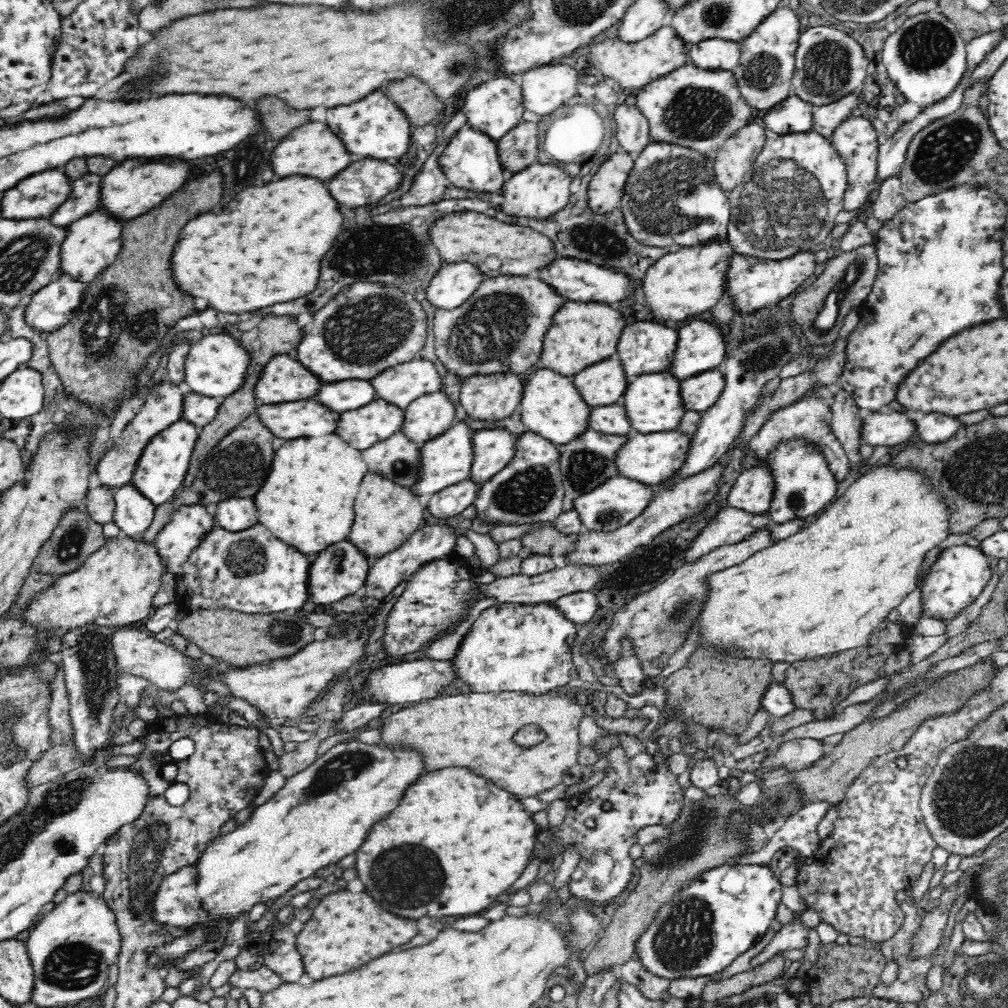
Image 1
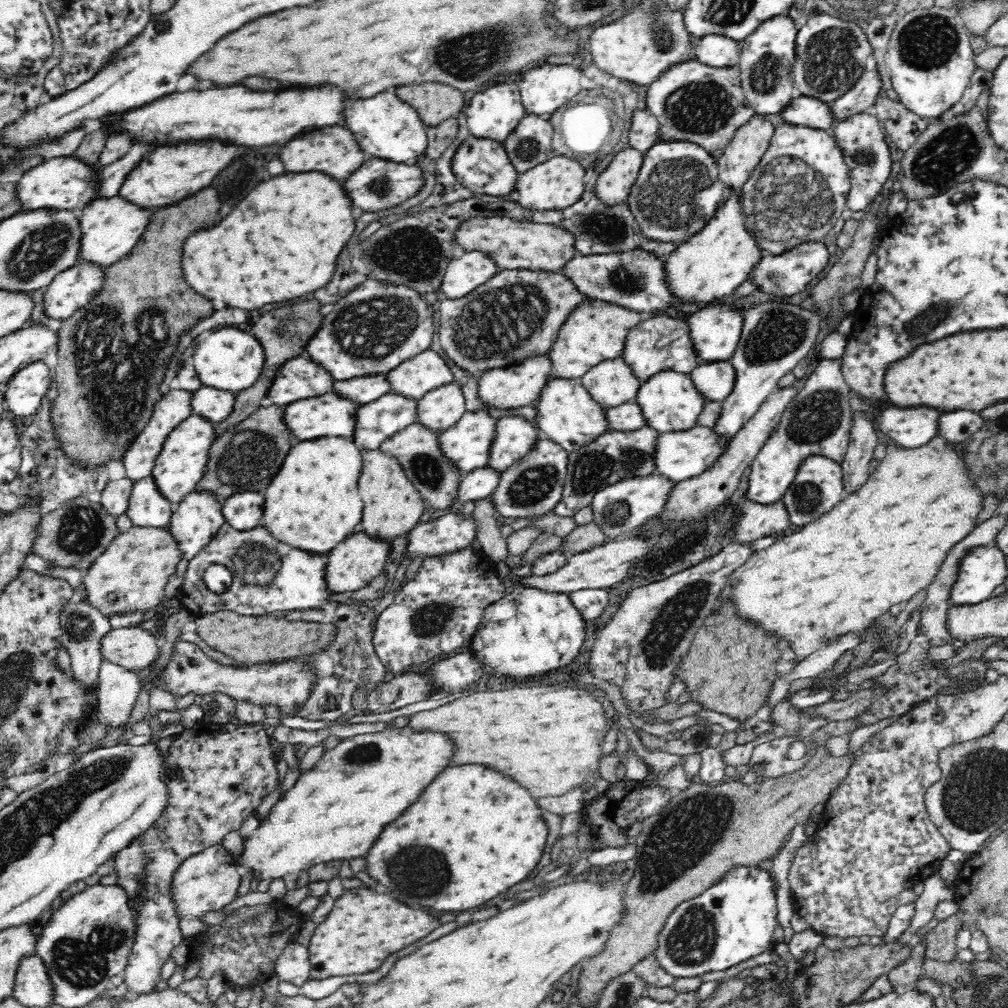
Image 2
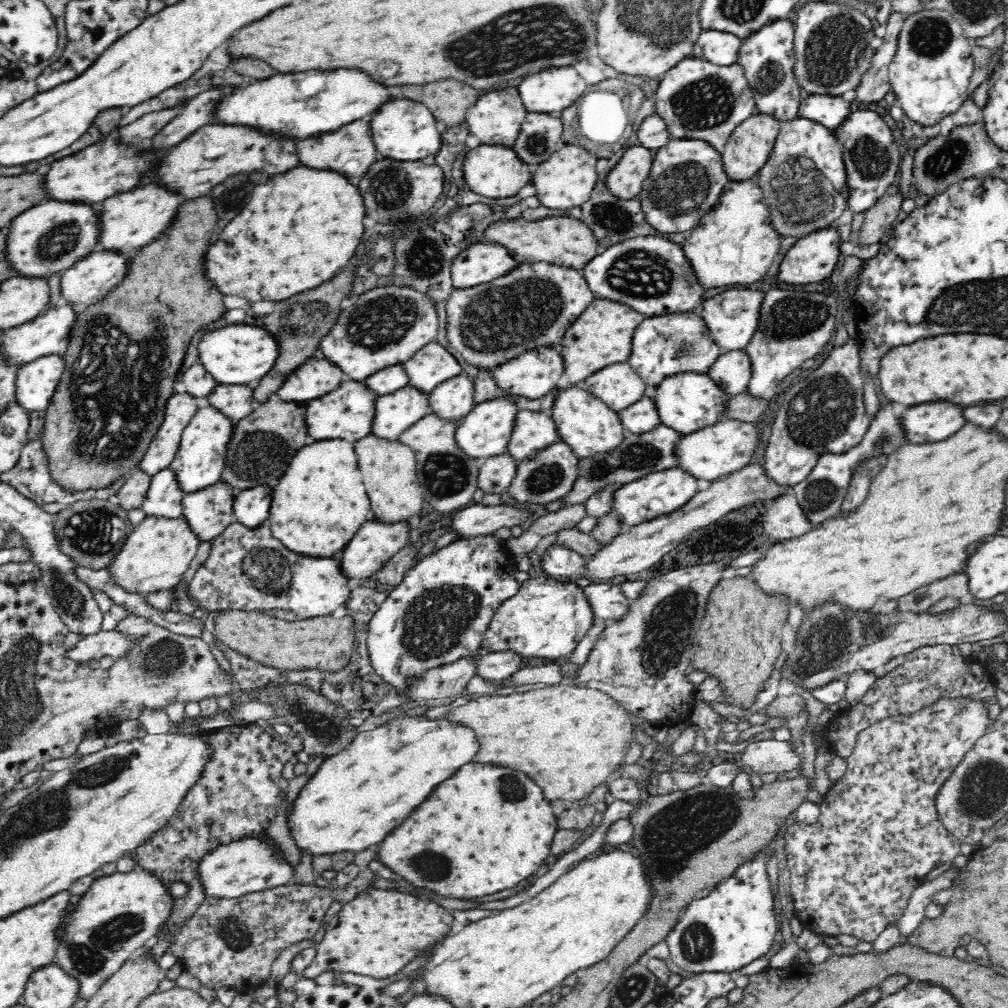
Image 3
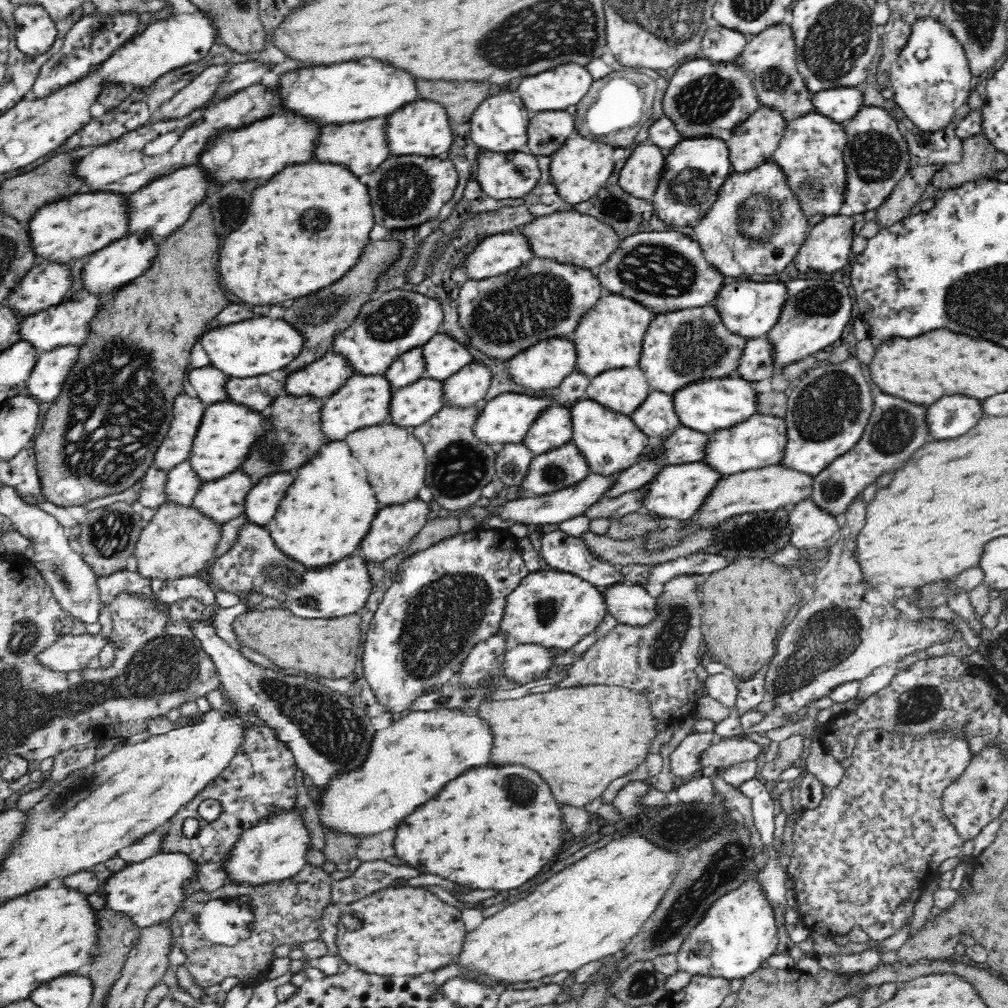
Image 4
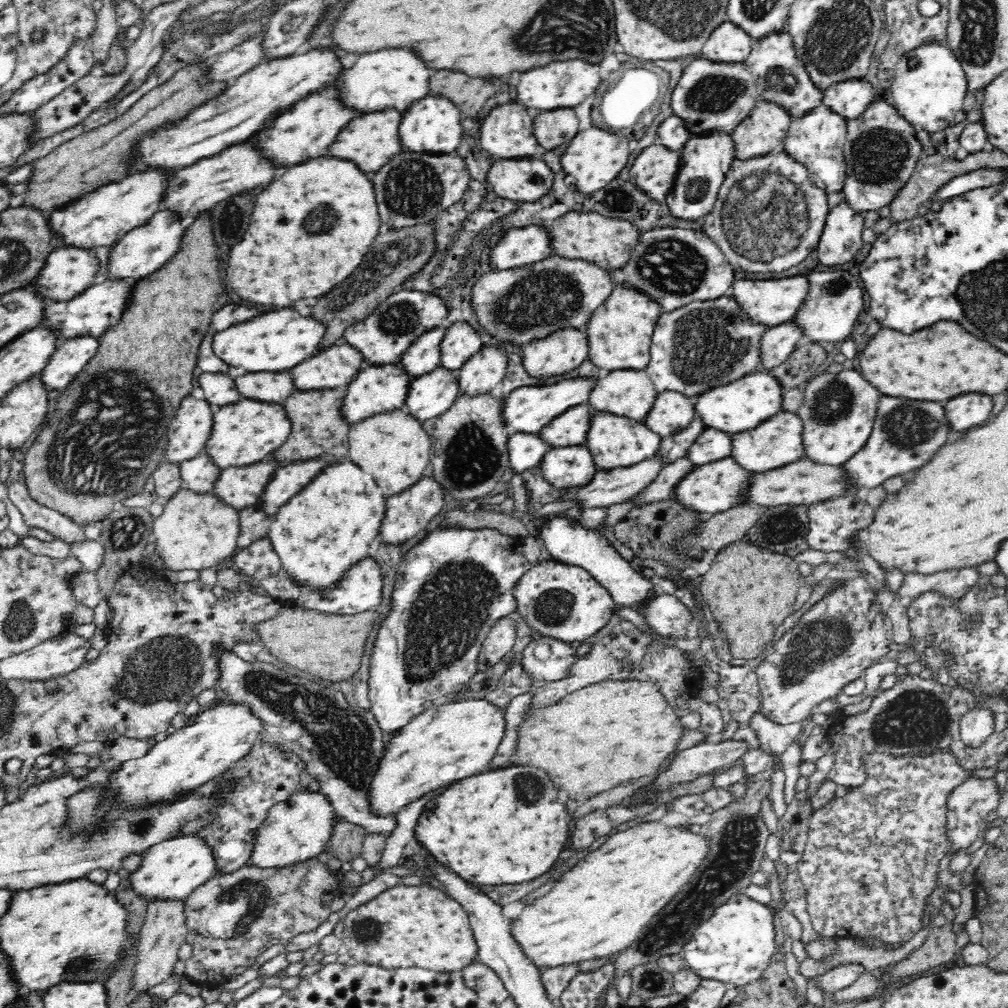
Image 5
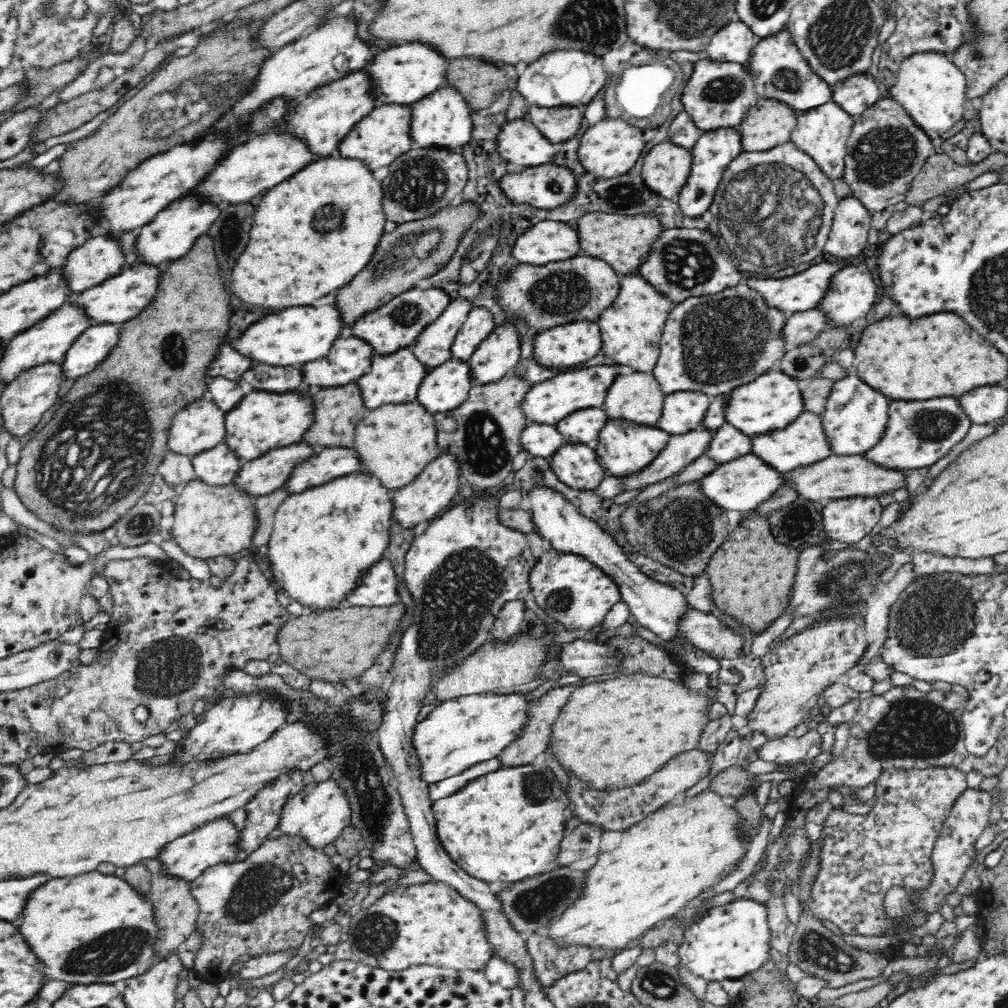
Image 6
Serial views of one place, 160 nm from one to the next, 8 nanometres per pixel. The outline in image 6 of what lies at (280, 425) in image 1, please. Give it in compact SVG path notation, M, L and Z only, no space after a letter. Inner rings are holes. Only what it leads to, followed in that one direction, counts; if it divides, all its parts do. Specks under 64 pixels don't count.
M412 346L404 347L392 354L377 354L368 374L358 382L364 397L364 403L371 410L385 404L414 402L418 398L420 385L430 369L426 367L412 351Z

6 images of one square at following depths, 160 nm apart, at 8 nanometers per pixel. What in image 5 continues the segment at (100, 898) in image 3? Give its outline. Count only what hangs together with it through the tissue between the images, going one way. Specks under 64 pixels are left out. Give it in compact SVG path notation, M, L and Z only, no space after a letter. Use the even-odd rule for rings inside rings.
M200 834L180 836L167 842L152 846L148 853L142 856L142 866L130 874L130 881L138 893L146 900L152 897L184 899L212 875L217 873L216 855L207 839Z

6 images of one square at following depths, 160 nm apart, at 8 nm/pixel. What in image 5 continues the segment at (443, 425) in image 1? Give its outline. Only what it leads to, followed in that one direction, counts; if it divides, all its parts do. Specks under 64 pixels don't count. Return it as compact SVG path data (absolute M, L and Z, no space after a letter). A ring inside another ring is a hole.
M484 346L457 371L460 390L468 395L497 391L509 366L509 353L501 346Z

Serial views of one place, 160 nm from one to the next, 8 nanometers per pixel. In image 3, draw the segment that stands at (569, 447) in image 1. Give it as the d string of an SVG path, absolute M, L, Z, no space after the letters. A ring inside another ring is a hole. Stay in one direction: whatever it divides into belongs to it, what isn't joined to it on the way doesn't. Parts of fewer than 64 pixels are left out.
M660 424L658 428L654 428L652 432L646 434L628 432L624 443L610 454L600 454L594 458L580 458L580 476L576 478L574 488L562 498L562 508L585 503L588 497L591 497L599 488L608 483L622 483L624 485L634 482L634 480L640 480L651 472L678 467L680 459L676 453L678 450L676 446L678 446L682 436L683 434L676 429Z

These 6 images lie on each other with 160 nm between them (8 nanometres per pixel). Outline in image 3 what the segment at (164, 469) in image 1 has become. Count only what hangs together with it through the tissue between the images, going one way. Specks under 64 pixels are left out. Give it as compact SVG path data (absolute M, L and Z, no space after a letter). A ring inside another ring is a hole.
M212 405L200 408L184 428L179 453L172 462L172 469L179 474L180 487L185 493L202 490L221 481L227 465L228 448L236 432L236 420Z

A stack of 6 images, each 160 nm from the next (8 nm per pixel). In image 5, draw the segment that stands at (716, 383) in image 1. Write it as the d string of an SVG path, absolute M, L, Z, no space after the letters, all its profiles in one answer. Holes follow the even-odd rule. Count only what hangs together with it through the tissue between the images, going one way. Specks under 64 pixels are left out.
M796 319L769 327L760 342L763 350L761 369L770 372L774 367L786 362L805 337L806 333Z

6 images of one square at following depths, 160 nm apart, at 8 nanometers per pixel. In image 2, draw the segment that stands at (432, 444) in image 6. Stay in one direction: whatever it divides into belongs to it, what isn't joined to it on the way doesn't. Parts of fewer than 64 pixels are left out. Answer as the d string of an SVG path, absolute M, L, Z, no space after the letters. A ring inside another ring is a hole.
M380 448L362 449L362 458L364 458L360 476L360 494L364 498L362 526L366 533L392 542L395 536L407 533L419 524L425 502L396 455Z

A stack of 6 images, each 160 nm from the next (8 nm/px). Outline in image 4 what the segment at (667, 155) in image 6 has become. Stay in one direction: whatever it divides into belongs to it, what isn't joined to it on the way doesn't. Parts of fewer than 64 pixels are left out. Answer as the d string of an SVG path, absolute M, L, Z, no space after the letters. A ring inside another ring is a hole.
M652 143L638 146L618 176L620 187L636 198L652 201L664 174L664 164L666 155L659 146Z

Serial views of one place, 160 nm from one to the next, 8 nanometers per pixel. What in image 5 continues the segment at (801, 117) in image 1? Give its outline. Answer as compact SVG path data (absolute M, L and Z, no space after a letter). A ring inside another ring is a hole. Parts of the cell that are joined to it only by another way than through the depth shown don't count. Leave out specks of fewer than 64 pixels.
M863 77L836 83L824 89L823 93L822 104L848 120L858 118L878 96L874 84Z

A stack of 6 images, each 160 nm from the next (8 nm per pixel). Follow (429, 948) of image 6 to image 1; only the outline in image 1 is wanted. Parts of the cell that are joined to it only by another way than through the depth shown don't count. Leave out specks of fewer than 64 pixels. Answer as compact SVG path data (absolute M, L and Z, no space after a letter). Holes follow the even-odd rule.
M347 888L339 890L317 900L311 907L311 918L297 927L296 943L303 956L305 972L316 981L354 973L360 966L384 956L394 946L410 942L418 934L418 922L414 918L388 912L366 890L358 893Z

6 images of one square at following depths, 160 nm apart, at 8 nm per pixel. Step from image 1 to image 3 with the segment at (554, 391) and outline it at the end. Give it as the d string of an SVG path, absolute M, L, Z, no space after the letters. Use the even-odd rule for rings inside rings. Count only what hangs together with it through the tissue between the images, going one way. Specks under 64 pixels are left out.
M563 383L555 395L551 410L562 442L570 445L578 458L594 458L600 454L610 454L624 443L628 431L625 430L619 413L592 393L582 390L579 385Z

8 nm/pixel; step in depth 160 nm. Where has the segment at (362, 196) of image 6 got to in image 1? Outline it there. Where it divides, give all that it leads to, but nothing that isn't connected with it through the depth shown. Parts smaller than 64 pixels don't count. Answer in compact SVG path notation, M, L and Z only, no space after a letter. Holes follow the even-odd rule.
M296 174L264 186L250 186L240 192L220 216L204 214L188 222L180 234L176 254L173 254L172 270L178 270L178 282L188 292L194 292L196 288L196 294L192 296L208 298L210 304L222 312L254 312L264 306L304 298L316 290L324 254L332 250L339 238L338 232L342 233L345 228L344 220L344 214L338 212L338 202L318 178Z

